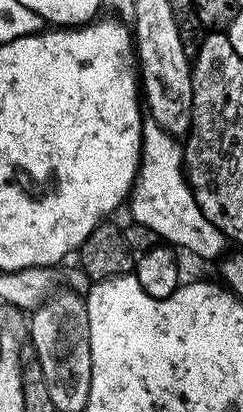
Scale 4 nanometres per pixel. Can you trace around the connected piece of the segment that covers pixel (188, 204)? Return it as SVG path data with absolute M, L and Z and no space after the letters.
M151 119L145 120L142 131L140 169L136 172L136 182L132 184L131 205L132 221L142 223L142 227L150 227L161 242L177 250L185 249L196 257L216 257L226 246L223 231L202 215L194 199L184 168L181 142L162 131L162 127Z

